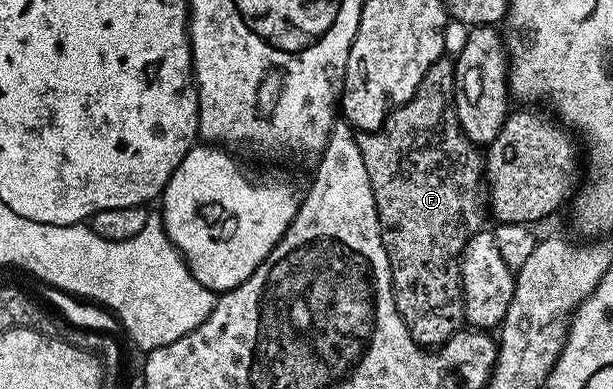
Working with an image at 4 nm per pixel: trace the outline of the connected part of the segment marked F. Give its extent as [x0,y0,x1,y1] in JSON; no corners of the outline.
[358,58,488,348]

